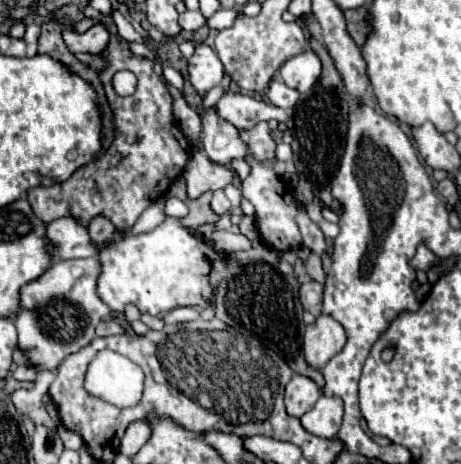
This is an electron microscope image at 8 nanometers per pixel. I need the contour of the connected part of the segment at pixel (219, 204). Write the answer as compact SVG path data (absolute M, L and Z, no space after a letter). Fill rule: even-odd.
M218 189L218 191L214 191L214 197L212 197L212 211L216 211L218 215L224 215L226 211L230 211L232 209L232 203L228 201L228 197L224 195L224 191L222 189Z

